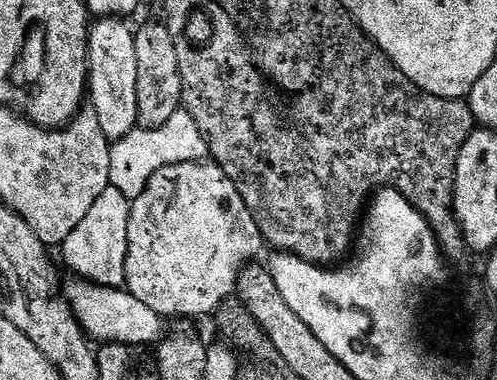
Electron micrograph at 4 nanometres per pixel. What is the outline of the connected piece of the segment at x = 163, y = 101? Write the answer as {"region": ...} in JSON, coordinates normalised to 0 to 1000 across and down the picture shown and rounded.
{"region":[[[330,58],[296,63],[286,82],[274,84],[274,97],[276,137],[280,139],[280,308],[276,321],[290,342],[302,345],[336,329],[336,318],[344,318],[344,308],[352,308],[352,297],[366,289],[372,208],[364,200],[364,163],[348,89],[342,87]]]}

